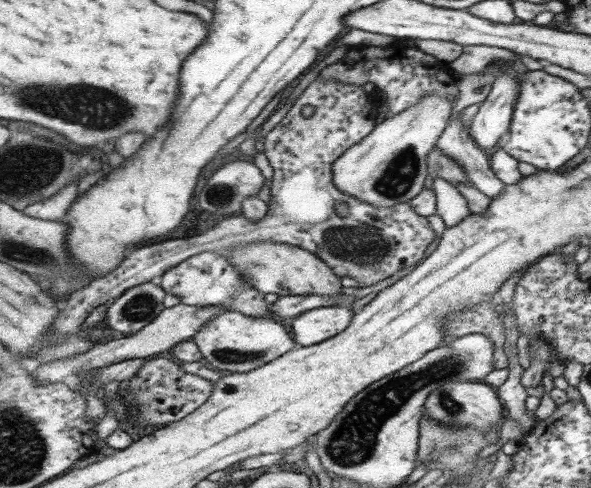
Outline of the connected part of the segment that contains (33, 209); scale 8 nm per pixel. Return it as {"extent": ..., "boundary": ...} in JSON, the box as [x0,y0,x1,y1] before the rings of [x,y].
{"extent":[23,182,78,221],"boundary":[[[73,182],[72,186],[64,188],[60,194],[56,192],[48,200],[30,205],[23,211],[30,216],[38,217],[40,220],[60,221],[60,218],[66,216],[68,208],[74,204],[74,200],[78,198],[78,186],[76,184],[77,182]]]}

